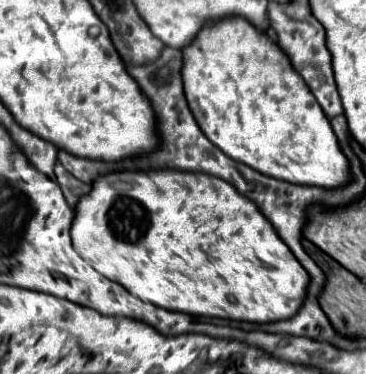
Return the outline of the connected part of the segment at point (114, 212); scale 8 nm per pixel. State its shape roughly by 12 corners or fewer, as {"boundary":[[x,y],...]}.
{"boundary":[[207,173],[97,177],[71,243],[141,301],[255,323],[307,271]]}

